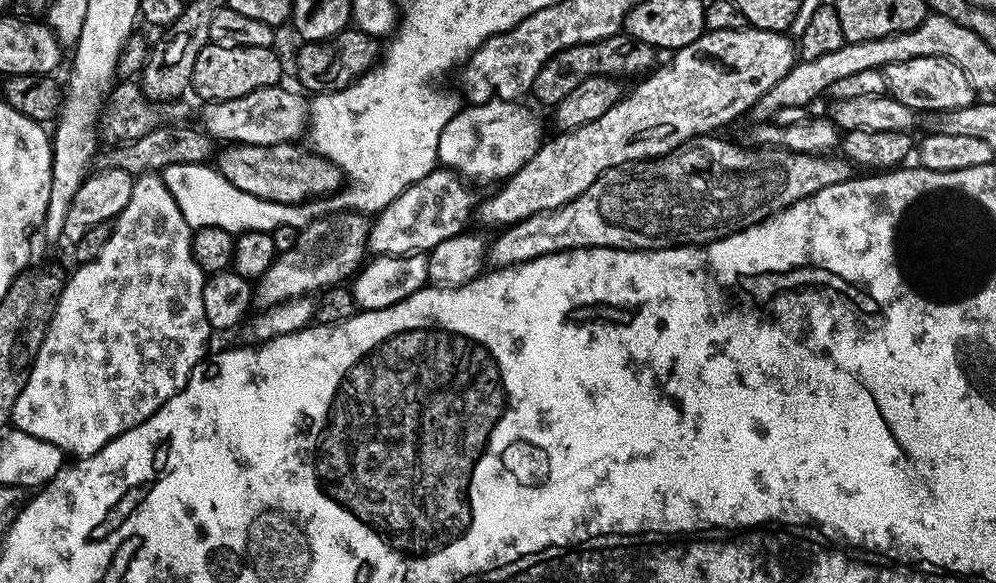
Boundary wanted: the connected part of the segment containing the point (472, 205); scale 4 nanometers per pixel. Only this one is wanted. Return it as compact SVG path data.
M437 170L426 174L414 186L410 186L394 202L379 209L377 220L371 221L368 229L368 252L377 256L406 256L412 252L429 253L438 242L446 242L446 238L454 238L465 231L468 219L473 219L474 209L477 207L477 197L472 197L472 192L461 177L447 170Z

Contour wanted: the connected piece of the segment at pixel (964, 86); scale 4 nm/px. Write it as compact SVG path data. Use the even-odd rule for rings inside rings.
M910 58L906 62L888 64L882 71L888 87L887 95L920 114L958 110L962 106L975 104L978 100L978 93L972 87L970 78L966 78L962 66L954 66L954 62L946 58Z

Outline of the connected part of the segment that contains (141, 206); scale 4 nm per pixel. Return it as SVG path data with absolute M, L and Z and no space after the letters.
M137 175L133 179L130 202L126 202L126 206L112 224L109 241L102 246L101 253L93 261L79 265L75 269L77 272L72 277L69 275L64 281L64 289L60 291L52 320L44 331L42 346L27 371L28 381L22 386L22 394L18 394L18 402L14 402L10 424L15 431L25 432L34 438L42 438L58 446L72 458L93 456L98 454L98 450L102 450L102 446L126 434L126 430L146 422L171 396L184 389L192 371L201 360L205 359L204 347L208 344L208 336L210 337L206 310L202 310L202 290L206 273L200 269L192 253L193 231L186 218L182 218L182 210L178 210L178 202L174 202L170 190L166 190L163 175Z

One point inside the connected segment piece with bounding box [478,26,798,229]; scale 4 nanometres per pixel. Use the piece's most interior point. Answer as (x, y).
(722, 74)

